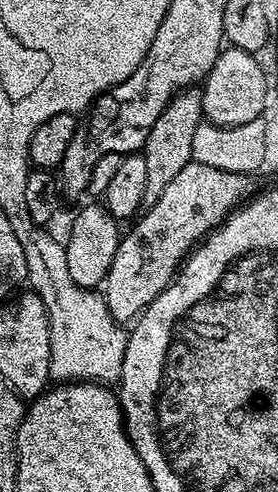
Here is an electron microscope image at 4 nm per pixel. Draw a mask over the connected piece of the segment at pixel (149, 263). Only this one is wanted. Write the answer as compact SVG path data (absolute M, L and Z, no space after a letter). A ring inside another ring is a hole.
M194 162L183 165L167 189L159 193L159 201L148 204L144 214L132 224L134 227L122 234L119 249L115 249L103 294L116 323L132 324L159 293L169 288L189 252L254 194L253 181L248 175L211 169L211 165Z

